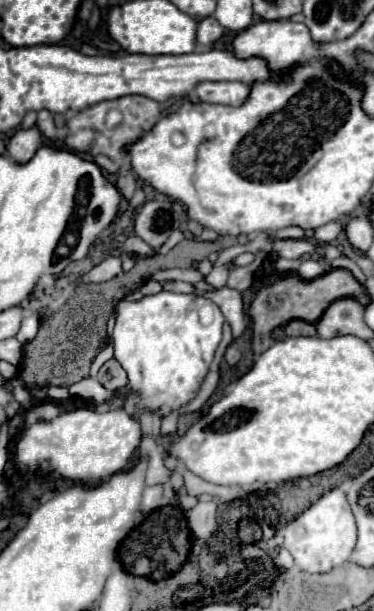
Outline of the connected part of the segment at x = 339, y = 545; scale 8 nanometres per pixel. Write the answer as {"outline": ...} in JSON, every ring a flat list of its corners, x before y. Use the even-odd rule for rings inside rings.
{"outline":[[333,488,327,494,323,494,301,516,289,522,283,528,281,536,283,536,283,546,293,556,295,564,305,572,311,574,329,572,331,568,347,562,357,542,357,528,345,492,341,488]]}

